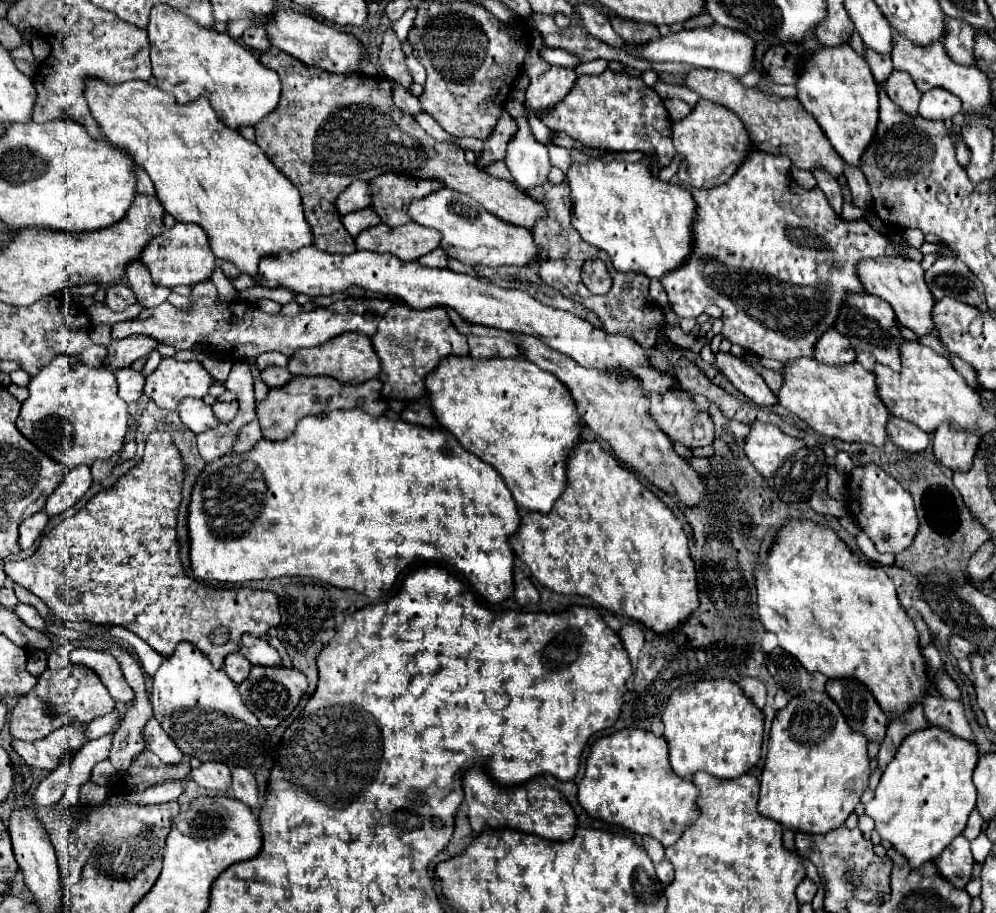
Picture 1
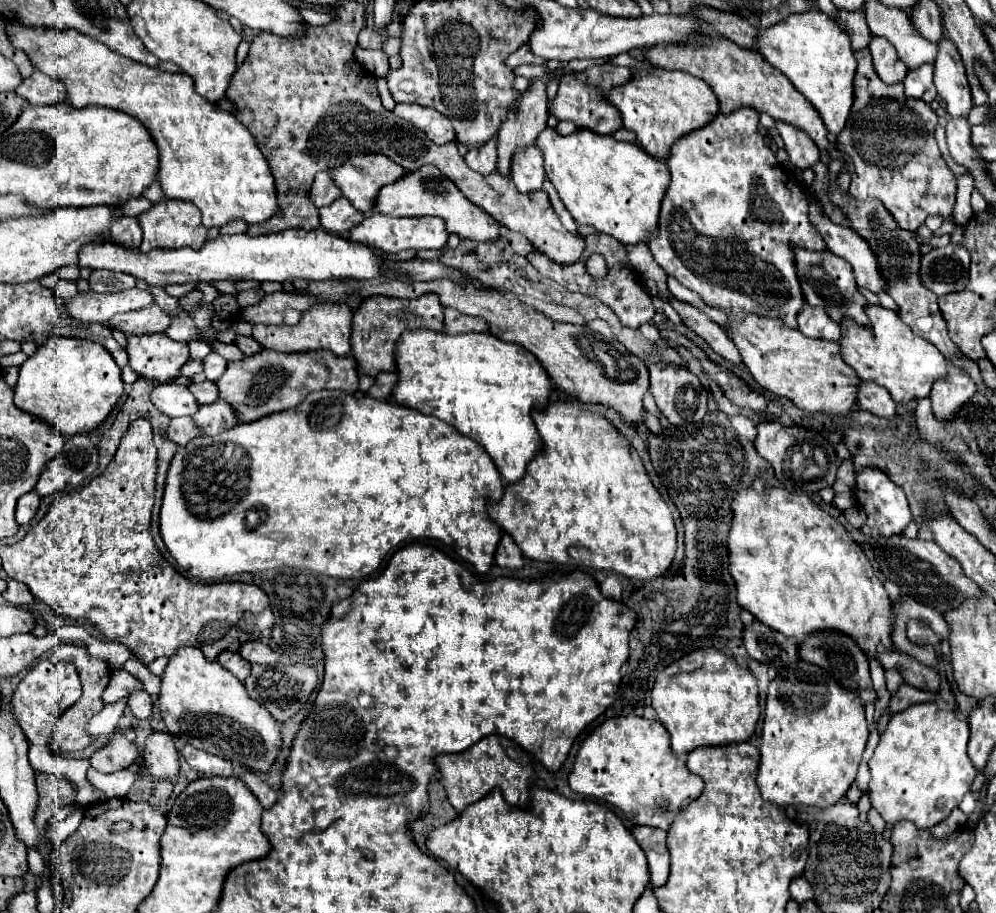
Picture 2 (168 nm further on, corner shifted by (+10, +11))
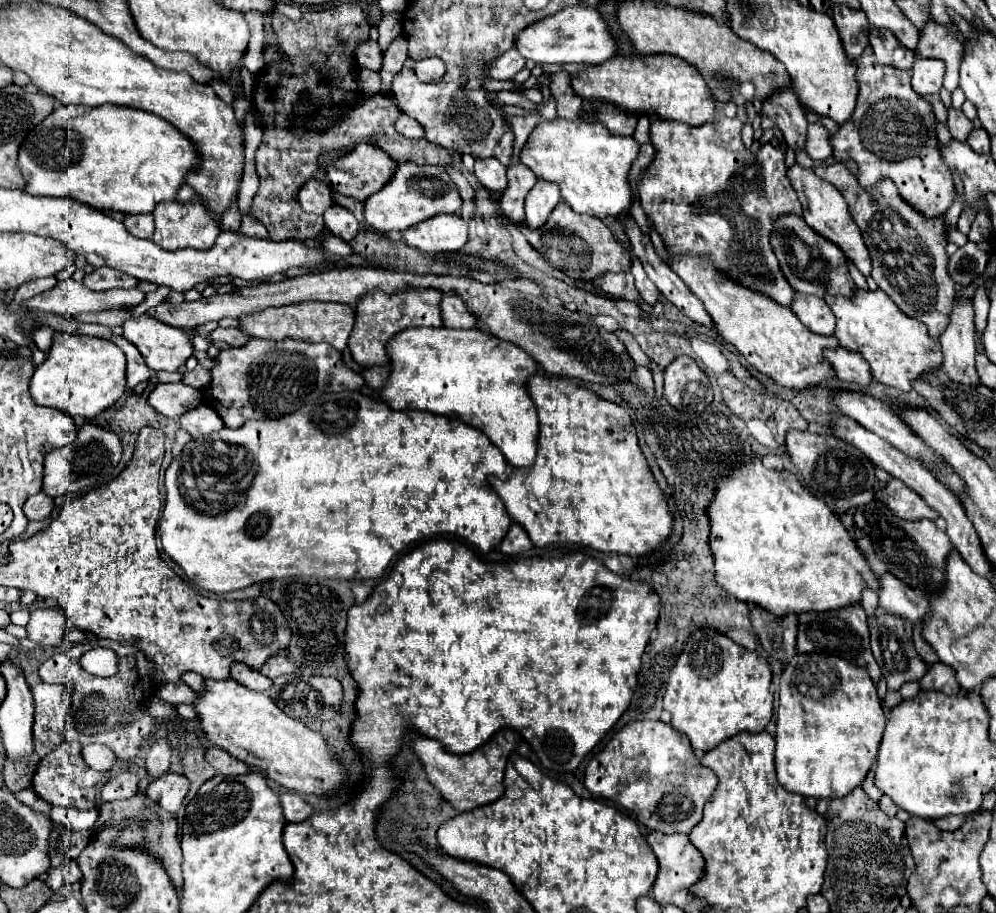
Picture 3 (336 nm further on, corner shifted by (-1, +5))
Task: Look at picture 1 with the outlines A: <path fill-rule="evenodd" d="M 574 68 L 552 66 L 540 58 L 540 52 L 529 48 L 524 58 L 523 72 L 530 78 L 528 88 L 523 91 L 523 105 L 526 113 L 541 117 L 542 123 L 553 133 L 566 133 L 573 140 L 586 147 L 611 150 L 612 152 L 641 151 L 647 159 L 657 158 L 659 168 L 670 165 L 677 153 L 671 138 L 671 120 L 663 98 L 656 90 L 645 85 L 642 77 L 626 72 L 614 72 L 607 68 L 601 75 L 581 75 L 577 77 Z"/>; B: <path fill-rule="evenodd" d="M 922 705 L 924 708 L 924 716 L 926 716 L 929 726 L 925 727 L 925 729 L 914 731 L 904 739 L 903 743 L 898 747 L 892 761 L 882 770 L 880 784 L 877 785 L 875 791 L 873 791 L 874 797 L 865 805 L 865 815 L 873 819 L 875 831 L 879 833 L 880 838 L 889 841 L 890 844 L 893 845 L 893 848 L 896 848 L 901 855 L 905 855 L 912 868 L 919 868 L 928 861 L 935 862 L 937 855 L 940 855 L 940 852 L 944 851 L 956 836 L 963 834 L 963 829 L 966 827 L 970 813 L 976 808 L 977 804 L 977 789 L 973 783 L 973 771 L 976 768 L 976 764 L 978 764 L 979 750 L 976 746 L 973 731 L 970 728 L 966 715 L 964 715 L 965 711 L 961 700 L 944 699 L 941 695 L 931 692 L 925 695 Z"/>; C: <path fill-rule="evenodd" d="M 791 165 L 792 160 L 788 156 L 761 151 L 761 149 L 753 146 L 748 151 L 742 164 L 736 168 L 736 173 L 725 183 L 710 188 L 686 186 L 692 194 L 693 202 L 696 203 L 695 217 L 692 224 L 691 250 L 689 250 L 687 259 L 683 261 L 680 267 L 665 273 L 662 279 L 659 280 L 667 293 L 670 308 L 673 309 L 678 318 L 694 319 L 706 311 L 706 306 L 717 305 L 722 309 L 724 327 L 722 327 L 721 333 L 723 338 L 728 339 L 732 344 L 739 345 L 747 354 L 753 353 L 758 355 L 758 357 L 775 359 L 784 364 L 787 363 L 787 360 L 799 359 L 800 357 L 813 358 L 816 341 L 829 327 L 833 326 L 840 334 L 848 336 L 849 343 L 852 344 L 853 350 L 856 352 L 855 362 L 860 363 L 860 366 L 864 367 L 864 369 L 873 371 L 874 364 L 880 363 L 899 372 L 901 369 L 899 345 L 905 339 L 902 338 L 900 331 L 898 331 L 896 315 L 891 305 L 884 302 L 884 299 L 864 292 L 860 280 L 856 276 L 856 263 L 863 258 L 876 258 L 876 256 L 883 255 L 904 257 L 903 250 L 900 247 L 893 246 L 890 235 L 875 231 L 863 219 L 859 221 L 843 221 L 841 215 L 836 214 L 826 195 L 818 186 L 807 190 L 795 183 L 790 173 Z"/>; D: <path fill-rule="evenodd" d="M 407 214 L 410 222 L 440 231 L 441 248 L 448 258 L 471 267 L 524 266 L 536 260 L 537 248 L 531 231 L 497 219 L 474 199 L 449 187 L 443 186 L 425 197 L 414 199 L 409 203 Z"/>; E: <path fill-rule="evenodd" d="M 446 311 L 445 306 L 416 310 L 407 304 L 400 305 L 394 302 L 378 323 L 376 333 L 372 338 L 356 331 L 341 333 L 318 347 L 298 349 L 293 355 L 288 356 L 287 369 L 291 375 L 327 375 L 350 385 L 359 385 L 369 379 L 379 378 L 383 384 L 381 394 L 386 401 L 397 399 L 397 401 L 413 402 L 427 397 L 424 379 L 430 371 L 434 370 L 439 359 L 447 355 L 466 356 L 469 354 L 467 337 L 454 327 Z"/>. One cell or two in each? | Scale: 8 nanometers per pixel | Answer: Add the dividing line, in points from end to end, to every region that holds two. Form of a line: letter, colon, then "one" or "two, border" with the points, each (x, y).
A: two, border (577, 77), (561, 100), (541, 117)
B: two, border (929, 726), (941, 726), (957, 736), (974, 742)
C: two, border (863, 292), (849, 290), (846, 293), (833, 326)
D: one
E: two, border (371, 338), (373, 350), (378, 359), (377, 377)

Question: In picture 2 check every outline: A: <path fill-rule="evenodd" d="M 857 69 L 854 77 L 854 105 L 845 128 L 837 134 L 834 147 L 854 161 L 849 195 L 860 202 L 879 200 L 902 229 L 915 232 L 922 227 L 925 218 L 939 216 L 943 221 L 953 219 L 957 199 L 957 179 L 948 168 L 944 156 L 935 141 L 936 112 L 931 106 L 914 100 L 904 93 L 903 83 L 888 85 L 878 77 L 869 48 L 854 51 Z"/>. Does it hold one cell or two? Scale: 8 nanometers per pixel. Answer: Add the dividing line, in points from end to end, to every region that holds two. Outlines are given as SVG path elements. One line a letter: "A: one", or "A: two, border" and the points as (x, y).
A: one

